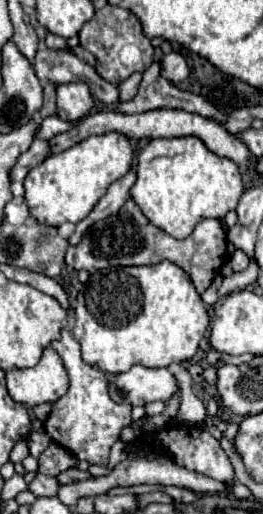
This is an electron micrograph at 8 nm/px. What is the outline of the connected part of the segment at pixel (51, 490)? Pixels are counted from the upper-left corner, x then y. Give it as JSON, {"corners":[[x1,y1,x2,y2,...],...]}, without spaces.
{"corners":[[36,474,34,480,28,484,28,490,34,494,34,496,56,496,58,492,58,480,52,478,52,476,46,476,46,474]]}

